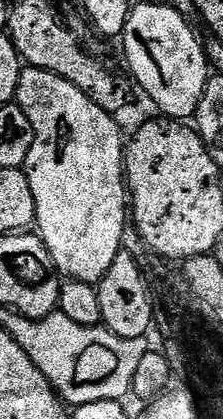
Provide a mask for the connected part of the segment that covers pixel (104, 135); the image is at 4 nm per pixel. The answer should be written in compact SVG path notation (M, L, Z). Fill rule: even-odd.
M27 66L20 78L18 78L16 104L23 111L24 116L28 117L28 121L31 123L31 132L34 135L24 170L28 177L28 185L32 185L32 197L36 197L37 234L42 236L44 245L52 257L54 267L58 270L59 276L75 283L92 283L97 285L106 276L108 269L112 269L112 261L116 261L118 252L123 250L122 234L126 231L126 223L128 227L128 184L124 174L124 139L122 143L122 131L118 128L117 121L114 120L117 118L111 112L100 109L100 105L93 103L83 91L76 89L76 85L72 85L64 77L53 75L51 71L45 71L39 67Z

